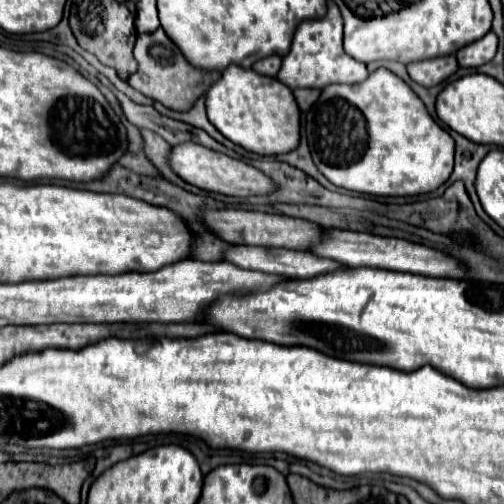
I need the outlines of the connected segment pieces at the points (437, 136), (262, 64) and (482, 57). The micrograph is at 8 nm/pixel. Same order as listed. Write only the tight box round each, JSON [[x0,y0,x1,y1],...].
[[302,67,454,197],[252,55,282,77],[456,31,498,67]]

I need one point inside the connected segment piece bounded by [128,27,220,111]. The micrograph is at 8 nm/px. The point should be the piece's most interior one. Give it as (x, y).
(164, 75)

